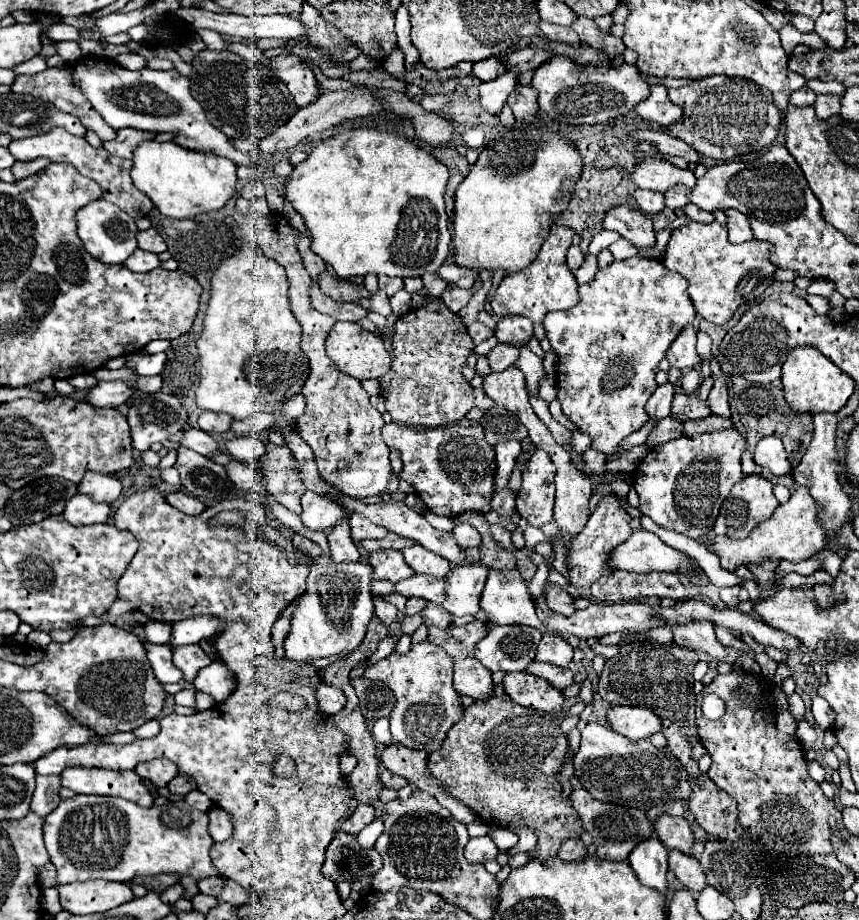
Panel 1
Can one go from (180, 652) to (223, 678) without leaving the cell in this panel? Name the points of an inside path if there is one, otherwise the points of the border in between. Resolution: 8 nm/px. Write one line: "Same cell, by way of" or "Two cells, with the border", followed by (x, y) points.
Two cells, with the border (191, 686), (195, 682), (195, 679), (197, 678), (199, 671), (201, 669), (207, 668), (214, 661)

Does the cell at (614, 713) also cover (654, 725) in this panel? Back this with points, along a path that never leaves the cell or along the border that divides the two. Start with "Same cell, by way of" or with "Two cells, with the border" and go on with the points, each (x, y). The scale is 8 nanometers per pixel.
Same cell, by way of (633, 723)

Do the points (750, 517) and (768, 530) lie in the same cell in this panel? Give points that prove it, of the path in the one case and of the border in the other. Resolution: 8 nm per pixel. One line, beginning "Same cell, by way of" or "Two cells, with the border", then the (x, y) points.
Two cells, with the border (712, 535), (727, 535), (727, 537), (735, 539), (748, 537), (751, 531), (756, 529), (763, 521), (769, 519), (780, 505)

